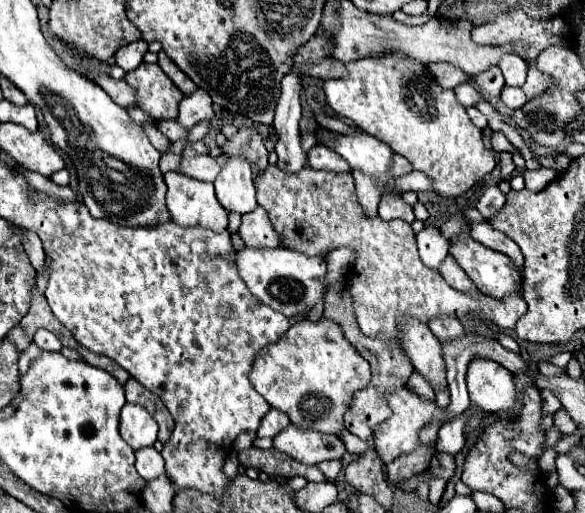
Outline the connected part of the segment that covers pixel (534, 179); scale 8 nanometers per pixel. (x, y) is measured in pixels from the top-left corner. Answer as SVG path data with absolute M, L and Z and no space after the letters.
M533 169L533 171L525 171L523 177L525 177L525 187L537 193L555 179L555 171L553 169Z

